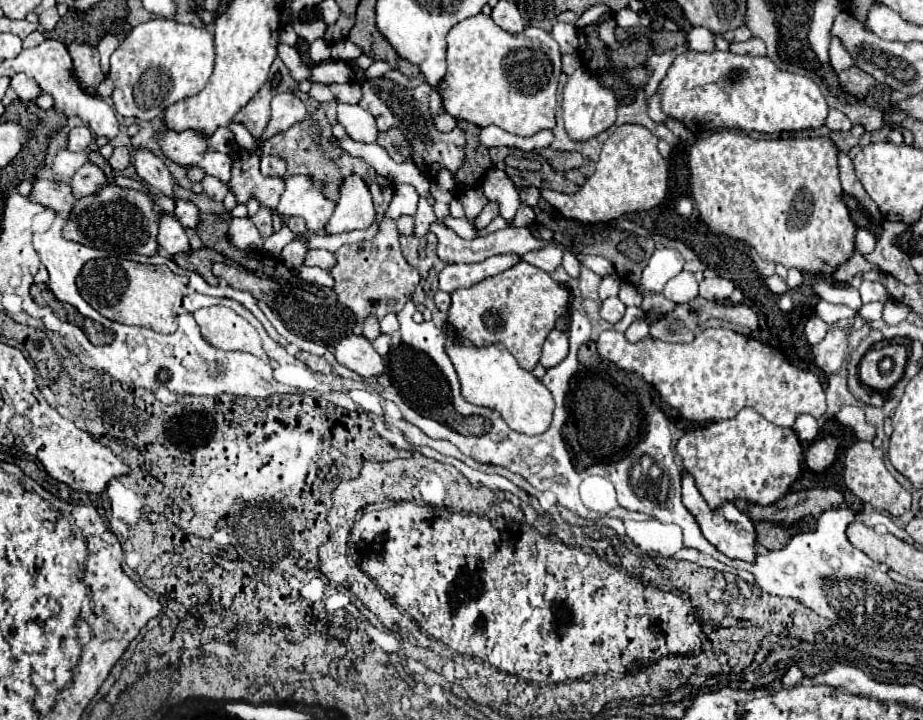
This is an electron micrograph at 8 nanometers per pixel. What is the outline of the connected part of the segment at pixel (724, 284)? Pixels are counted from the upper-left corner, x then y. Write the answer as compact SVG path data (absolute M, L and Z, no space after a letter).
M712 277L712 279L704 279L700 283L700 297L704 299L712 299L712 301L726 301L734 291L734 283L722 277Z

